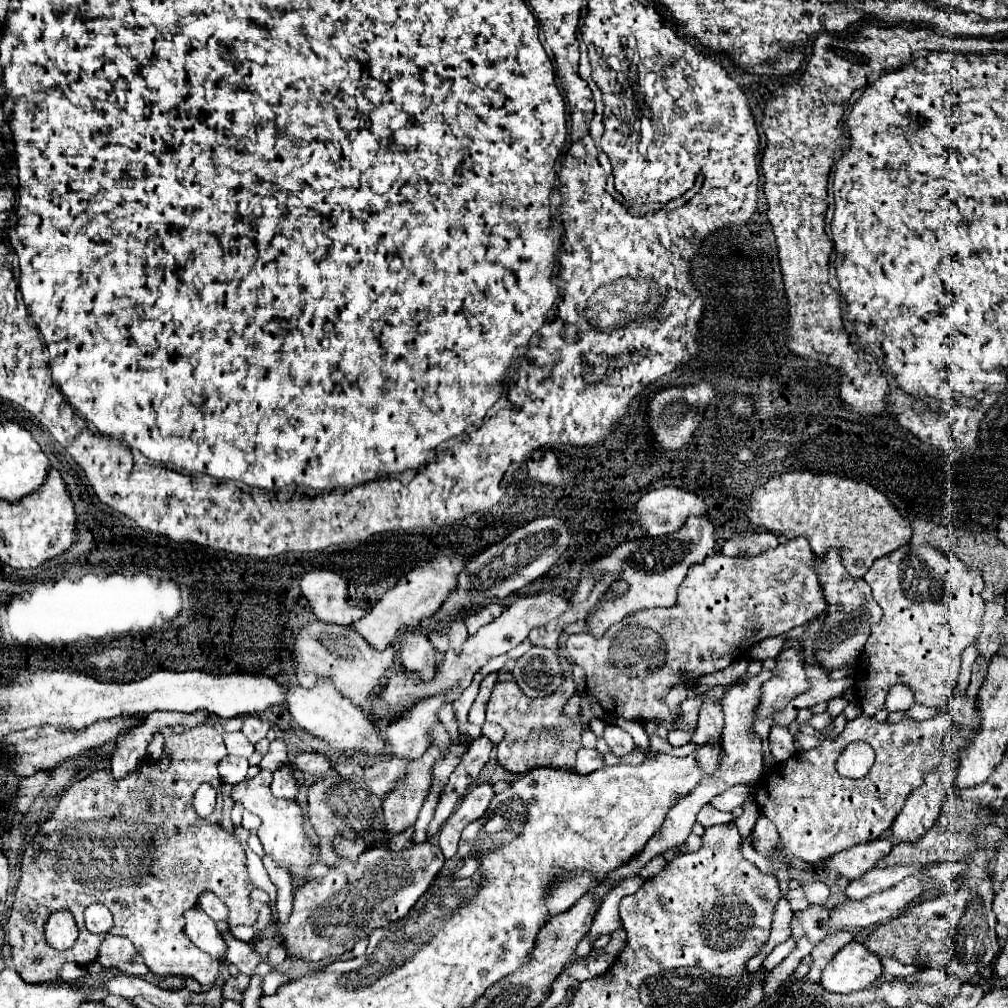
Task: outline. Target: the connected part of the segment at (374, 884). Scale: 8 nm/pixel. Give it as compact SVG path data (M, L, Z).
M429 843L405 851L369 849L357 861L339 861L329 875L311 879L297 889L289 923L279 923L277 933L289 943L293 941L293 949L287 949L289 955L303 957L305 961L335 961L347 955L359 939L405 917L427 891L443 863L441 849Z

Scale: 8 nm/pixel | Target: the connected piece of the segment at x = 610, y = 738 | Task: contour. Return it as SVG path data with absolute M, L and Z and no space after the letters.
M607 725L603 737L605 737L611 753L615 753L615 755L627 755L627 753L631 753L635 749L635 743L633 743L631 735L625 733L617 725Z

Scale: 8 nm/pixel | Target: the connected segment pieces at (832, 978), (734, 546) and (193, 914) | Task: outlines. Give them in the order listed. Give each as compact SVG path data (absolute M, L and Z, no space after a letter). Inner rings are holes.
M851 941L823 969L821 985L833 993L851 993L867 989L881 975L883 965L879 957L867 951L863 943Z
M747 533L747 535L737 535L733 539L729 539L723 549L721 555L727 557L753 557L759 555L771 547L777 547L777 535L773 533Z
M191 909L185 913L185 933L187 937L205 953L223 961L227 945L211 917L207 917L201 909Z

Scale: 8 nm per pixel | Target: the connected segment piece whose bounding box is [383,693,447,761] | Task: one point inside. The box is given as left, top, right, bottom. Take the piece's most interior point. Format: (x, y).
(409, 738)

